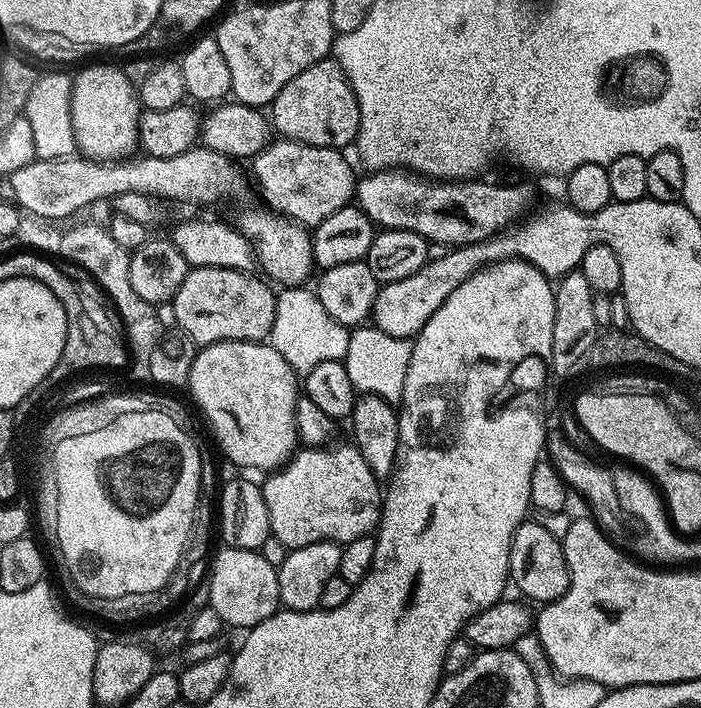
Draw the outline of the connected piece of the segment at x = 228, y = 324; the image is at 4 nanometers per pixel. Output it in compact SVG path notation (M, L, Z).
M192 268L171 299L179 331L198 346L227 340L255 344L267 341L272 334L276 313L276 292L267 286L259 275L252 272L229 268Z

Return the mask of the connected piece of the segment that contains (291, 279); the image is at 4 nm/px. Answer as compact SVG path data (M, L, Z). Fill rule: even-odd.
M265 208L246 209L240 216L240 224L238 223L239 231L244 233L251 247L255 263L261 268L259 271L269 281L277 280L277 285L280 286L307 285L308 275L316 264L313 237L309 229L275 210Z

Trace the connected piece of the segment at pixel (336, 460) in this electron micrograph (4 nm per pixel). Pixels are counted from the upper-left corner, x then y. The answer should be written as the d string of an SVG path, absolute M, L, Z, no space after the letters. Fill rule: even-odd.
M354 446L323 452L320 448L308 448L305 452L299 451L280 471L267 477L268 481L263 481L262 491L264 500L268 503L268 517L270 518L270 534L282 542L282 546L288 549L302 548L304 546L314 546L315 543L339 544L341 546L354 542L354 538L362 538L377 531L380 522L380 510L382 507L382 484L378 477L370 470L370 466L362 458L360 451Z

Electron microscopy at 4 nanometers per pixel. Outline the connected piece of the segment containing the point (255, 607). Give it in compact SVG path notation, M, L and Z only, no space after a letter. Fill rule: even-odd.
M221 547L221 552L212 560L212 581L208 584L208 596L210 607L218 610L218 618L222 618L225 625L231 628L244 628L250 630L258 626L266 618L270 618L281 607L280 595L278 594L278 578L274 566L266 562L266 558L259 551L250 548Z

